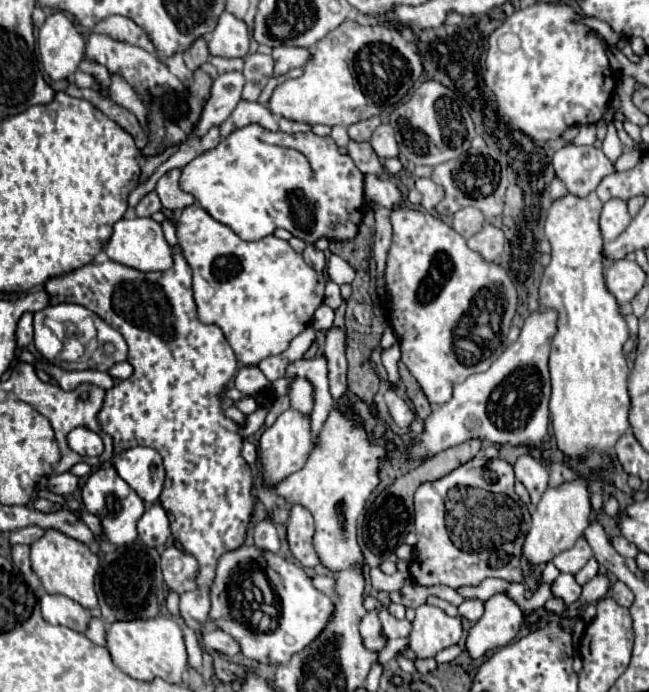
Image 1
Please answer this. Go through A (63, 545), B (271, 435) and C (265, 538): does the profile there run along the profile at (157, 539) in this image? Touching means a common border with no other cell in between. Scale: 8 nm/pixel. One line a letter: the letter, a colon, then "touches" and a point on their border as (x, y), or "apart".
A: apart
B: apart
C: apart

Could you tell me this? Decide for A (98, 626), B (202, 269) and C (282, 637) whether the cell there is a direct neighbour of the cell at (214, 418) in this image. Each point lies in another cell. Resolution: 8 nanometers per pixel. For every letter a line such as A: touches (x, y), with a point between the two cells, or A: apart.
A: apart
B: touches (196, 306)
C: touches (214, 576)

